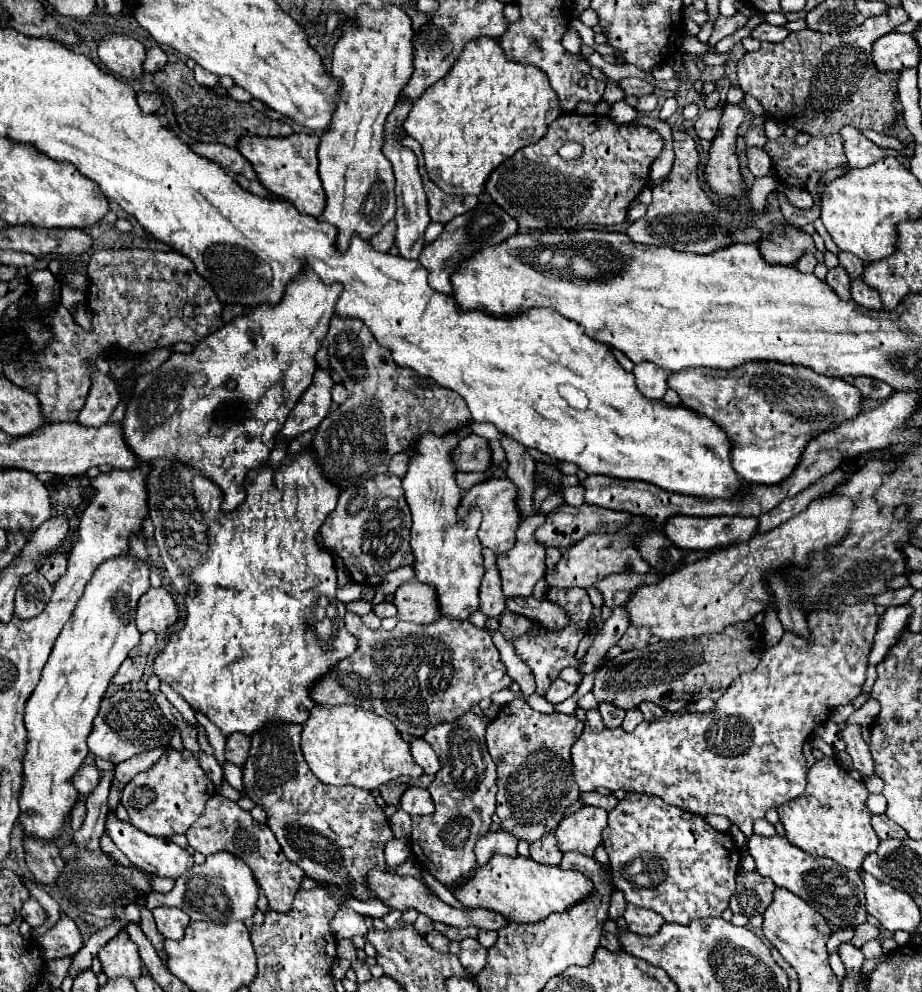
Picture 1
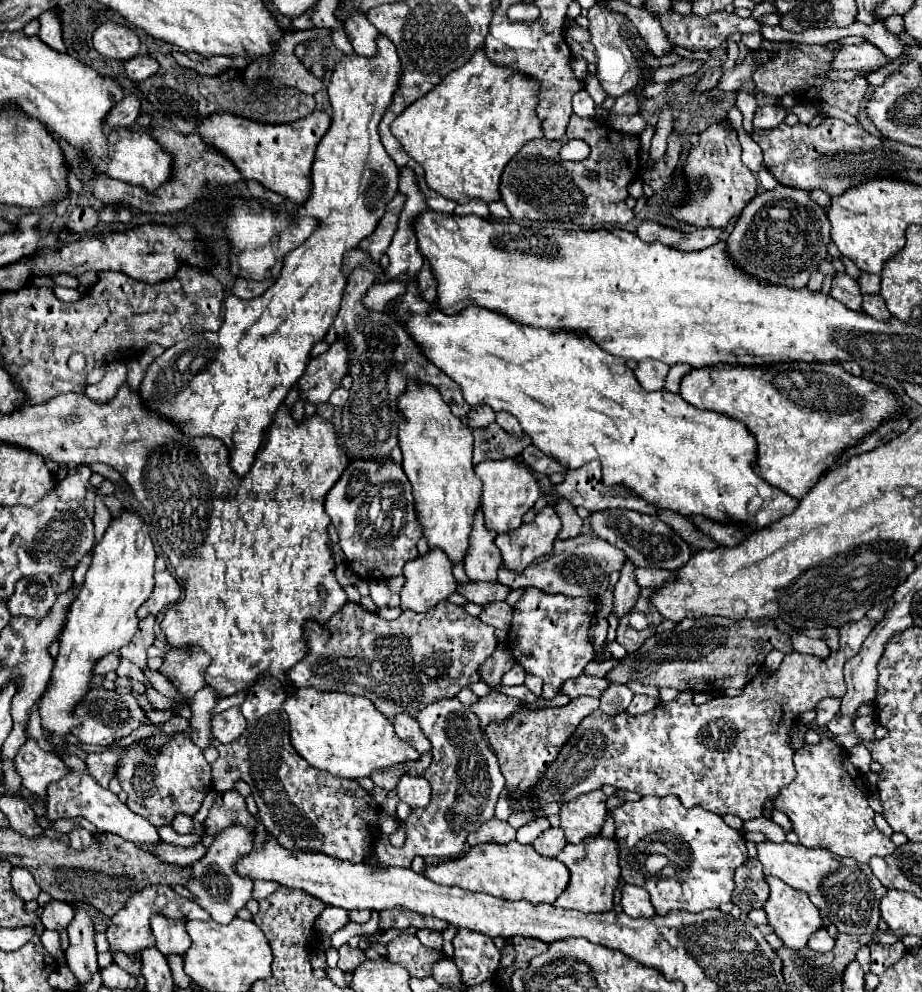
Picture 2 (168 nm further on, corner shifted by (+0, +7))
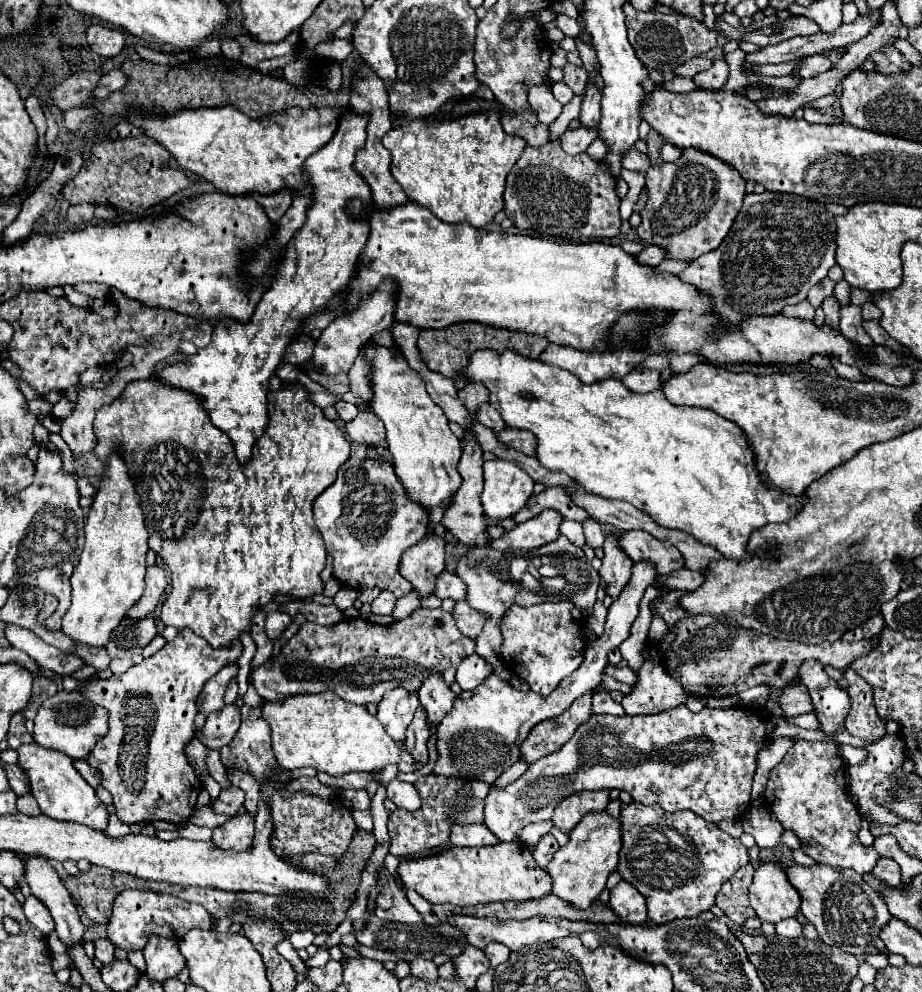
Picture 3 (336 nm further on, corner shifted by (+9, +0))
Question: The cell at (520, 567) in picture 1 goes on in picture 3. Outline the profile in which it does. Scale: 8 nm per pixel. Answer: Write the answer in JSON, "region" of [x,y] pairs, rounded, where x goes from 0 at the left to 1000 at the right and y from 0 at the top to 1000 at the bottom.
{"region":[[[590,513],[584,521],[573,523],[570,527],[560,529],[553,535],[547,535],[544,541],[536,543],[531,551],[540,555],[555,555],[555,553],[581,553],[590,547],[601,545],[607,537],[605,531],[610,527],[610,519],[601,513]]]}

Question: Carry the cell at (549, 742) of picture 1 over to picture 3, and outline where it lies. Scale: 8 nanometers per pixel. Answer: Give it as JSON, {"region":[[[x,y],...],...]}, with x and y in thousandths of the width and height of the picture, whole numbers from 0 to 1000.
{"region":[[[644,697],[627,703],[627,707],[623,707],[623,711],[614,715],[614,719],[610,719],[610,723],[601,723],[581,731],[575,737],[573,745],[566,749],[564,763],[573,769],[579,769],[586,763],[605,757],[623,741],[623,737],[642,721],[642,699]]]}

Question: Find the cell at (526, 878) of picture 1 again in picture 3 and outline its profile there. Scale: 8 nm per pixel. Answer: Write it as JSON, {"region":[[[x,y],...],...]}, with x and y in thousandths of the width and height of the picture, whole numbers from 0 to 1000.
{"region":[[[538,850],[527,854],[484,854],[473,862],[460,866],[434,868],[434,888],[449,896],[464,910],[518,912],[536,908],[573,908],[599,900],[597,882],[586,876],[577,864],[575,854],[557,850]]]}

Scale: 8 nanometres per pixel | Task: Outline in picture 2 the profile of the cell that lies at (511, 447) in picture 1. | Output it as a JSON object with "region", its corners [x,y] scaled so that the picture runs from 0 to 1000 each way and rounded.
{"region":[[[539,415],[539,423],[537,423],[550,438],[554,438],[554,440],[561,440],[561,442],[567,442],[567,433],[565,433],[565,429],[563,429],[563,425],[561,425],[561,421],[559,419],[554,419],[554,417],[550,417],[550,415]]]}

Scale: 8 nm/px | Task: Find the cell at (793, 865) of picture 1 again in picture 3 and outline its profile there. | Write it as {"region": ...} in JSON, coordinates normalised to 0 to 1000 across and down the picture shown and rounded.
{"region":[[[861,870],[852,876],[852,880],[870,904],[868,920],[885,934],[887,945],[896,953],[905,953],[928,965],[952,961],[948,949],[967,922],[961,916],[959,906],[950,902],[950,898],[935,886],[935,882],[922,876],[905,876],[892,870],[885,870],[883,874]]]}

